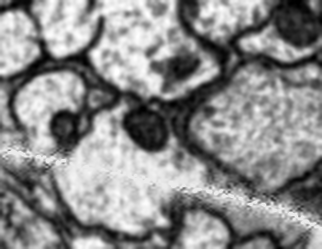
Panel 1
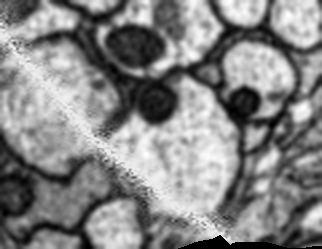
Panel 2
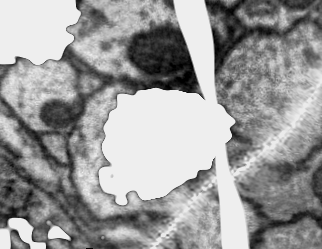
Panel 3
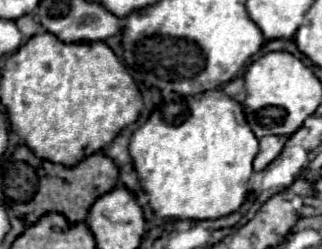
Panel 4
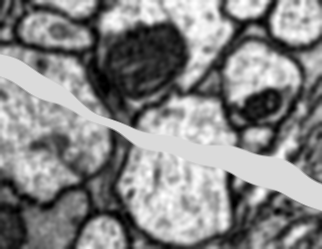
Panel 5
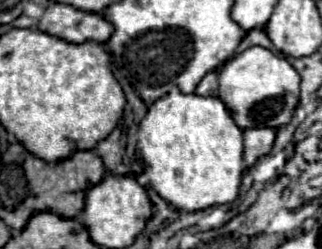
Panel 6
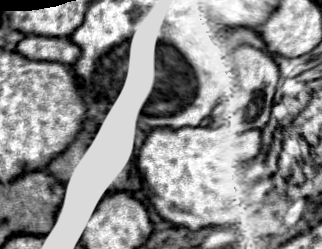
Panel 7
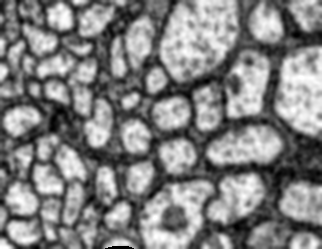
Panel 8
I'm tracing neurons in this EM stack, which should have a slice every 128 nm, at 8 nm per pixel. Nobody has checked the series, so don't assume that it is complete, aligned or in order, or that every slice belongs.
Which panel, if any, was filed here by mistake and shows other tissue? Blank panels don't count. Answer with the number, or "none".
8

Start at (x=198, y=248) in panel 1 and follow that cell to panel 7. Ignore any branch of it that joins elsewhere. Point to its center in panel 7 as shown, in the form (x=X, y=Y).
(x=119, y=226)

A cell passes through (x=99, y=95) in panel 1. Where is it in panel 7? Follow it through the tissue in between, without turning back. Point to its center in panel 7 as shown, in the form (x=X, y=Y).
(x=216, y=119)

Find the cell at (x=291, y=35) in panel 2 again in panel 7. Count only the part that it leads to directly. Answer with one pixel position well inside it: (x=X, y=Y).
(x=296, y=32)

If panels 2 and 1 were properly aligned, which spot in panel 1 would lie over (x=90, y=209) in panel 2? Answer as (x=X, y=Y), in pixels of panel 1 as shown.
(x=225, y=214)

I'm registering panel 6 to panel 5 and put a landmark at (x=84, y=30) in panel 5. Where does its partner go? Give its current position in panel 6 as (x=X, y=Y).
(x=98, y=25)

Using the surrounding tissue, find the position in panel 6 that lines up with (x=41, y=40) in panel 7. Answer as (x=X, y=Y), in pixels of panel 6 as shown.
(x=73, y=11)

